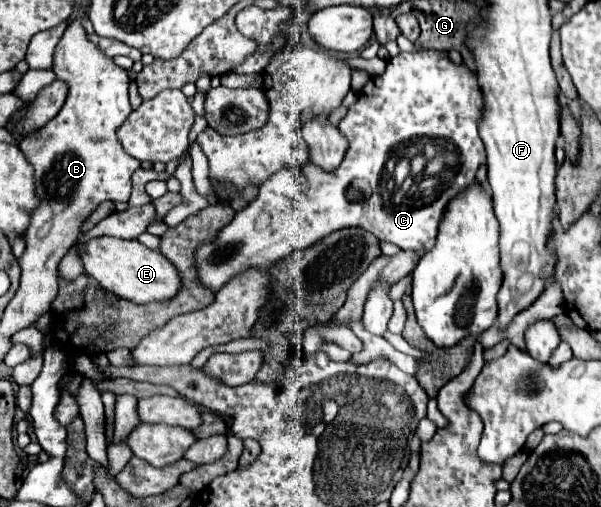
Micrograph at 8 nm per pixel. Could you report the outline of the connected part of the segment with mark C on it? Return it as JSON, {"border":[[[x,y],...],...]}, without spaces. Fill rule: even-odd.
{"border":[[[420,50],[420,52],[414,52],[414,54],[400,52],[398,56],[390,58],[390,60],[386,62],[386,70],[384,70],[382,74],[378,74],[378,76],[372,76],[372,78],[366,82],[366,86],[364,86],[364,88],[360,90],[360,94],[358,94],[356,104],[350,106],[346,118],[340,122],[340,132],[342,132],[342,136],[348,140],[348,150],[346,150],[346,156],[344,156],[340,168],[336,168],[334,172],[324,172],[324,170],[320,170],[318,166],[314,166],[312,162],[308,162],[308,164],[302,168],[300,174],[294,174],[292,170],[280,170],[280,172],[276,172],[266,184],[262,184],[262,188],[260,188],[260,192],[258,192],[258,198],[254,200],[252,206],[248,206],[248,208],[244,208],[242,212],[238,212],[238,214],[234,216],[234,220],[218,234],[218,238],[216,238],[214,242],[202,244],[202,246],[198,248],[196,266],[198,266],[198,276],[200,276],[202,284],[206,284],[212,292],[216,292],[216,290],[218,290],[220,286],[224,286],[234,274],[242,274],[244,270],[250,270],[250,268],[262,268],[262,266],[266,266],[266,264],[274,264],[274,262],[278,262],[280,258],[286,258],[288,254],[292,254],[294,250],[304,250],[304,248],[312,246],[314,242],[322,240],[324,236],[328,236],[328,234],[332,234],[332,232],[336,232],[336,230],[342,230],[342,228],[362,228],[362,230],[366,230],[366,232],[372,232],[378,240],[392,242],[392,244],[396,244],[396,246],[400,246],[400,248],[404,248],[404,250],[414,250],[414,252],[418,252],[418,254],[422,256],[426,250],[430,250],[430,248],[434,246],[434,240],[436,240],[436,234],[438,234],[438,222],[440,222],[440,218],[442,218],[442,214],[444,214],[446,204],[448,204],[458,192],[462,192],[466,186],[470,186],[470,184],[474,182],[476,170],[480,168],[480,164],[486,162],[484,144],[482,144],[482,140],[480,140],[480,136],[478,136],[478,120],[480,120],[480,116],[482,116],[482,102],[480,102],[480,100],[482,100],[482,94],[480,94],[480,88],[478,88],[478,84],[476,84],[476,76],[474,76],[466,66],[454,66],[446,56],[440,56],[440,52],[436,52],[436,50]],[[422,136],[428,136],[428,138],[442,138],[442,140],[450,142],[450,144],[456,148],[458,164],[452,166],[452,176],[442,176],[442,180],[434,180],[434,192],[422,192],[422,190],[420,190],[420,178],[422,178],[422,174],[424,174],[424,168],[416,168],[416,158],[414,158],[414,154],[412,154],[412,146],[414,146],[416,138],[422,138]],[[402,160],[408,160],[408,162],[410,162],[410,164],[408,164],[408,166],[410,166],[410,172],[406,172],[406,178],[404,178],[404,180],[398,180],[398,178],[396,178],[396,166],[398,166],[398,162],[402,162]]]}

